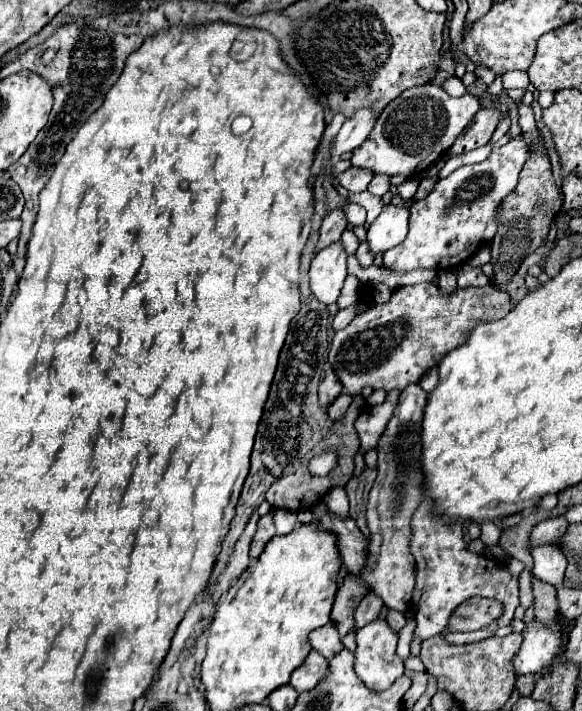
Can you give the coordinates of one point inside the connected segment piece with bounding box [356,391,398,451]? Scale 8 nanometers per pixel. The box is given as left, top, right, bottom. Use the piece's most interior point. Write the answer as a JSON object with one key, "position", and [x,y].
{"position":[370,425]}

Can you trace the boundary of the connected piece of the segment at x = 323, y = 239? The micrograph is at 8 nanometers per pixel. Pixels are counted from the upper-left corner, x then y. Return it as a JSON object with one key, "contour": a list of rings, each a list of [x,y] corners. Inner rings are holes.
{"contour":[[[340,207],[334,209],[334,211],[330,211],[328,217],[326,217],[324,223],[322,223],[322,229],[320,229],[320,241],[318,241],[316,251],[324,249],[324,247],[330,245],[332,241],[338,241],[346,227],[348,227],[348,221],[346,221],[344,211],[342,211]]]}

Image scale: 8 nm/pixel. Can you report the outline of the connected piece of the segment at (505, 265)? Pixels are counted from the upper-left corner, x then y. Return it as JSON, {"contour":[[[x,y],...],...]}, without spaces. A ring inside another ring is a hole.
{"contour":[[[522,133],[528,141],[532,157],[526,161],[522,173],[520,173],[520,185],[504,199],[504,205],[500,207],[500,233],[492,241],[492,265],[494,275],[490,283],[498,289],[506,289],[506,285],[516,275],[516,269],[520,263],[534,253],[540,245],[544,245],[548,237],[548,229],[555,214],[559,214],[562,206],[562,194],[556,189],[552,171],[550,171],[550,159],[546,153],[532,149],[532,137]],[[535,204],[543,204],[543,209],[536,209]]]}

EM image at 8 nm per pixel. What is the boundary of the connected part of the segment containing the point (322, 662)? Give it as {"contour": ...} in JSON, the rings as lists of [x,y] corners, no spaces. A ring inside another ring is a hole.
{"contour":[[[310,651],[310,655],[304,659],[300,669],[296,669],[290,677],[290,685],[298,691],[304,693],[306,689],[312,689],[320,677],[324,677],[328,669],[328,661],[324,657],[318,657],[316,651]]]}

